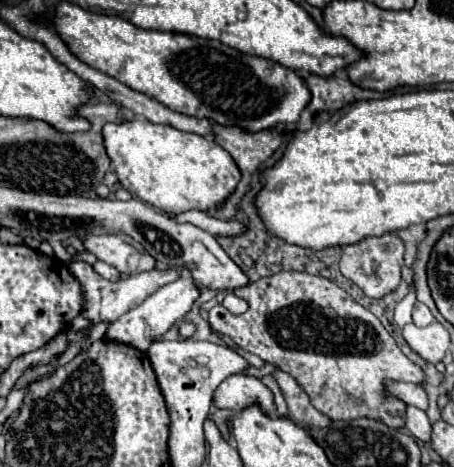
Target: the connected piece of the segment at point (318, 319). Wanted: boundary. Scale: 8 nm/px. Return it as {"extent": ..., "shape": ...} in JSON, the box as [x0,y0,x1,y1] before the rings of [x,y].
{"extent":[210,271,422,429],"shape":[[[280,271],[270,277],[262,277],[256,283],[232,291],[238,297],[250,303],[250,309],[234,317],[228,313],[224,305],[216,305],[210,311],[210,325],[220,333],[230,337],[240,349],[258,355],[266,363],[278,365],[278,369],[290,373],[310,395],[310,401],[316,409],[326,413],[332,421],[352,421],[358,417],[380,419],[384,425],[398,429],[404,425],[404,409],[406,405],[396,397],[384,397],[384,379],[422,383],[422,369],[412,363],[396,345],[394,337],[384,329],[376,315],[358,305],[344,289],[334,285],[332,281],[298,271]]]}

